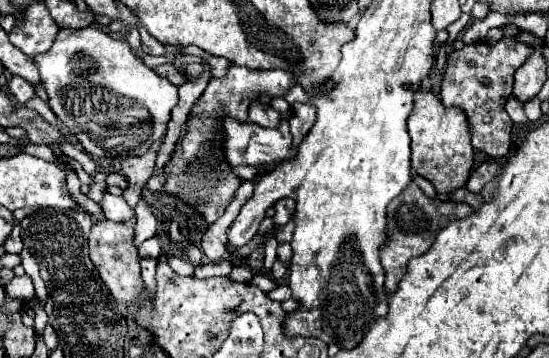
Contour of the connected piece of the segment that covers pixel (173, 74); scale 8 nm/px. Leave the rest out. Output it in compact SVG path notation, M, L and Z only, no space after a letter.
M166 63L166 65L160 65L160 67L156 67L156 73L160 75L160 77L166 77L166 79L170 79L172 81L172 85L182 85L182 83L186 83L186 75L182 75L174 65L170 65L170 63Z

